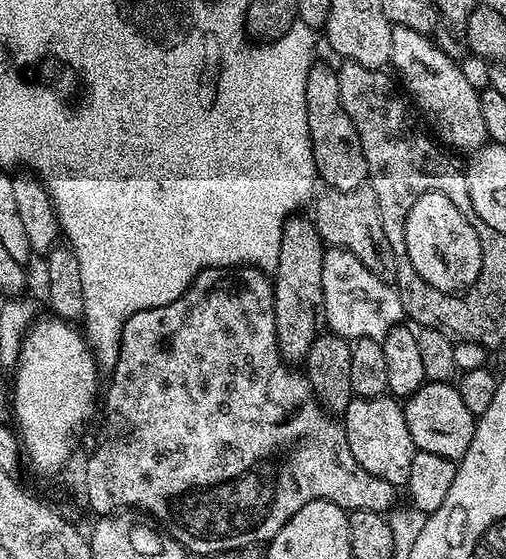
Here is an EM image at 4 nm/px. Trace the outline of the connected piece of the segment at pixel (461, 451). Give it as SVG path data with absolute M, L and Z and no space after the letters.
M427 381L412 396L405 398L404 408L415 450L444 455L444 459L455 463L462 460L474 438L476 419L472 411L468 411L464 399L460 399L458 388L444 381Z

